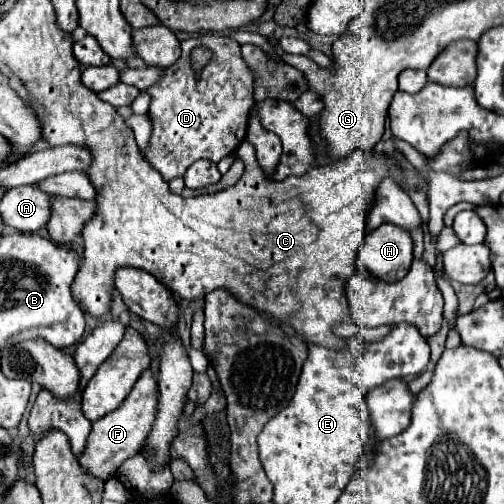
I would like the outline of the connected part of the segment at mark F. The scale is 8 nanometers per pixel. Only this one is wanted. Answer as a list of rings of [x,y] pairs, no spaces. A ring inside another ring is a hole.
[[[149,367],[143,371],[127,399],[115,411],[107,413],[105,417],[93,423],[85,453],[83,457],[79,457],[81,467],[101,479],[113,477],[113,473],[117,471],[117,467],[121,467],[125,459],[137,455],[137,451],[145,443],[145,435],[149,435],[149,427],[153,427],[155,415],[157,415],[157,373]]]

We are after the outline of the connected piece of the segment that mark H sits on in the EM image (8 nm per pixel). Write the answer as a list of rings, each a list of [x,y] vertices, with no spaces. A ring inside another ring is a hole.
[[[383,223],[365,235],[357,263],[383,281],[399,281],[413,261],[413,241],[401,227]]]

